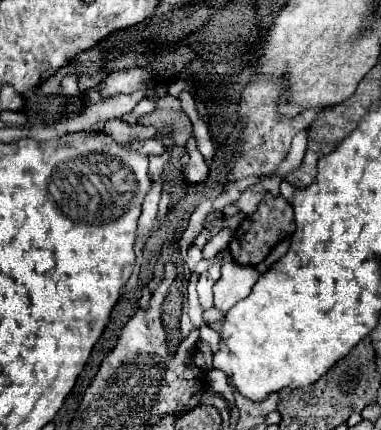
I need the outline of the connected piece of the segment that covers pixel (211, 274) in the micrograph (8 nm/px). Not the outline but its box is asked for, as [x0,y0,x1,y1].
[197,264,219,310]

